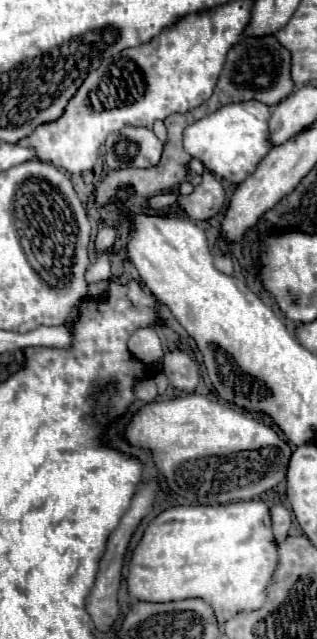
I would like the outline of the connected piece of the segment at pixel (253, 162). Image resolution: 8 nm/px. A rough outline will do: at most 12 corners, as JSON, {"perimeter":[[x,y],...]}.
{"perimeter":[[231,103],[183,131],[185,151],[241,183],[269,153],[269,107]]}

